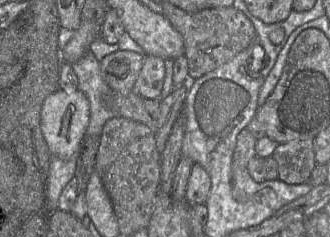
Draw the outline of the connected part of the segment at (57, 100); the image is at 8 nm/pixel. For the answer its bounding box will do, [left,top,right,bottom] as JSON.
[41,89,89,160]

